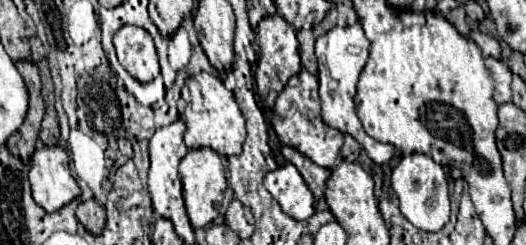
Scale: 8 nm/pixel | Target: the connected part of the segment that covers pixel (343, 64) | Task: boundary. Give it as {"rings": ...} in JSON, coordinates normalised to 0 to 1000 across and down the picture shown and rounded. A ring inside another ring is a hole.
{"rings":[[[683,82],[673,106],[658,106],[658,114],[635,106],[631,122],[624,122],[620,139],[612,139],[601,163],[605,327],[608,327],[608,441],[612,441],[608,473],[612,473],[616,506],[624,506],[627,522],[639,522],[639,531],[677,563],[715,669],[734,669],[734,661],[741,661],[741,645],[749,629],[749,596],[726,588],[726,580],[711,571],[707,555],[700,555],[688,522],[688,498],[684,498],[677,449],[673,449],[677,343],[681,343],[681,310],[684,310],[684,294],[688,294],[688,278],[700,245],[700,196],[703,196],[703,171],[696,163]]]}

